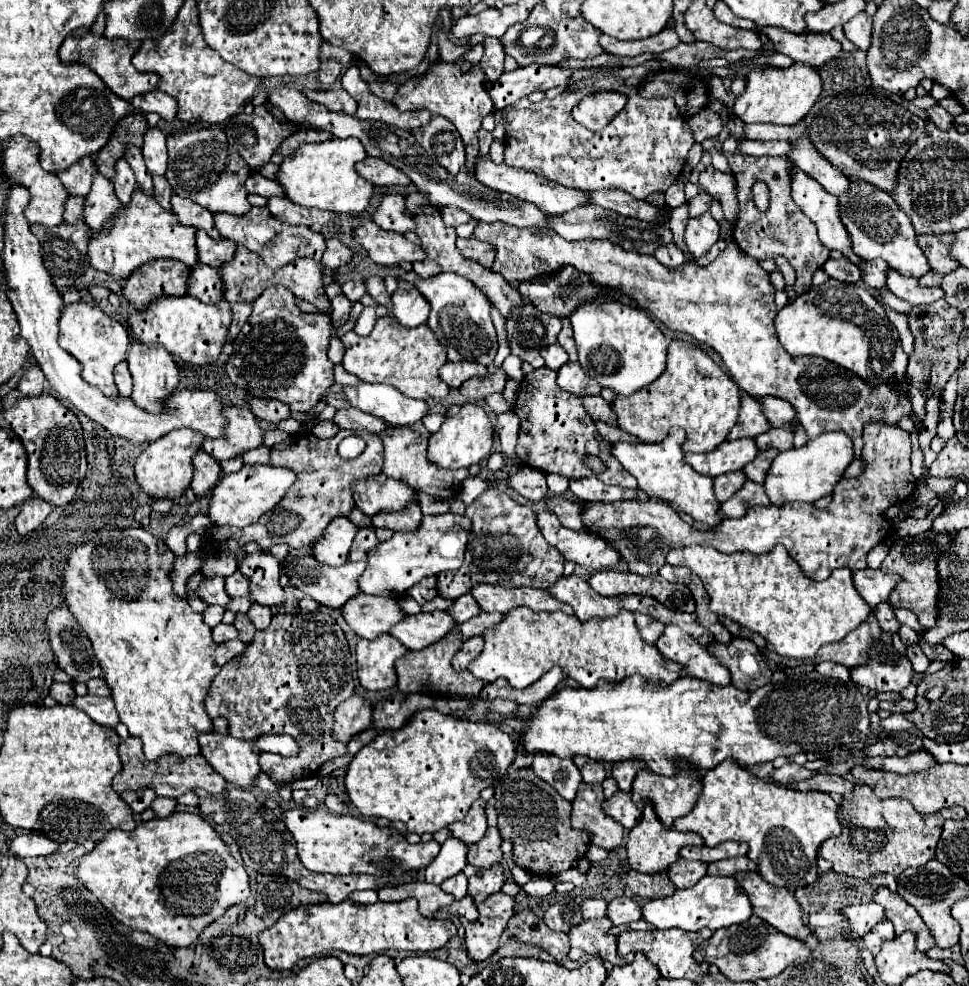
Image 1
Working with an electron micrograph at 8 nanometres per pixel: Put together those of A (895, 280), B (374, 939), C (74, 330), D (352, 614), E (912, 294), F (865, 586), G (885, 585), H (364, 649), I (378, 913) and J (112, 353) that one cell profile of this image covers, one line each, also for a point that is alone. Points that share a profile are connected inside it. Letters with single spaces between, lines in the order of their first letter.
A E
B I
C J
D
F G
H

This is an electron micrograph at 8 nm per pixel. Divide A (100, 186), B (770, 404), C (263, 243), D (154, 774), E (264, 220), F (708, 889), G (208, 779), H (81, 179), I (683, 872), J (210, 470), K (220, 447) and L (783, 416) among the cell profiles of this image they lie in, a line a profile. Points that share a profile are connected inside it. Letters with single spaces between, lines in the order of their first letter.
A
B L
C E
D G
F
H
I
J
K

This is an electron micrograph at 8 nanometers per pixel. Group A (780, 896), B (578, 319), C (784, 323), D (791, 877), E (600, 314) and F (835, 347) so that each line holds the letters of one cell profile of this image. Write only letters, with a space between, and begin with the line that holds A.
A
B E
C F
D

